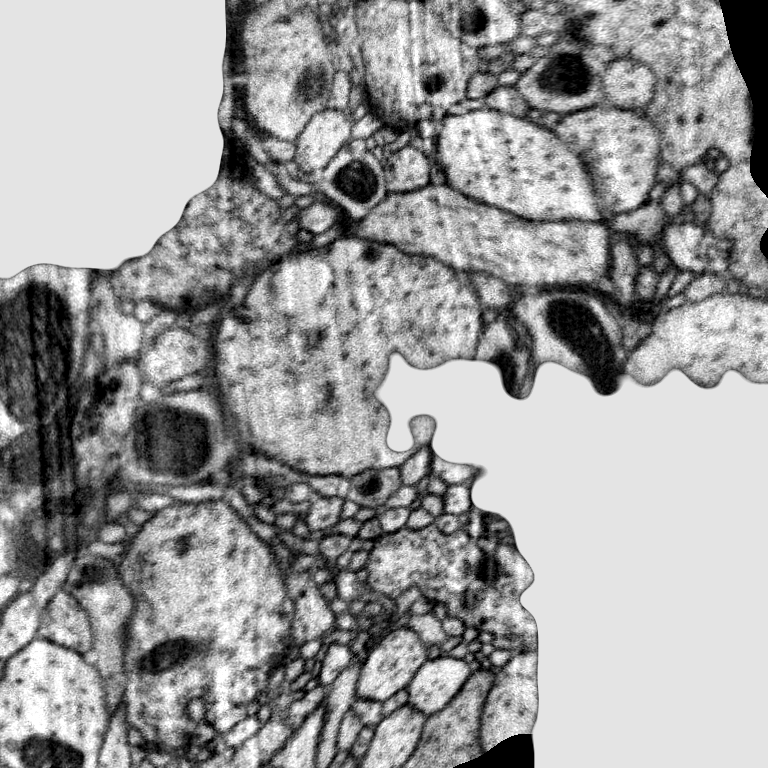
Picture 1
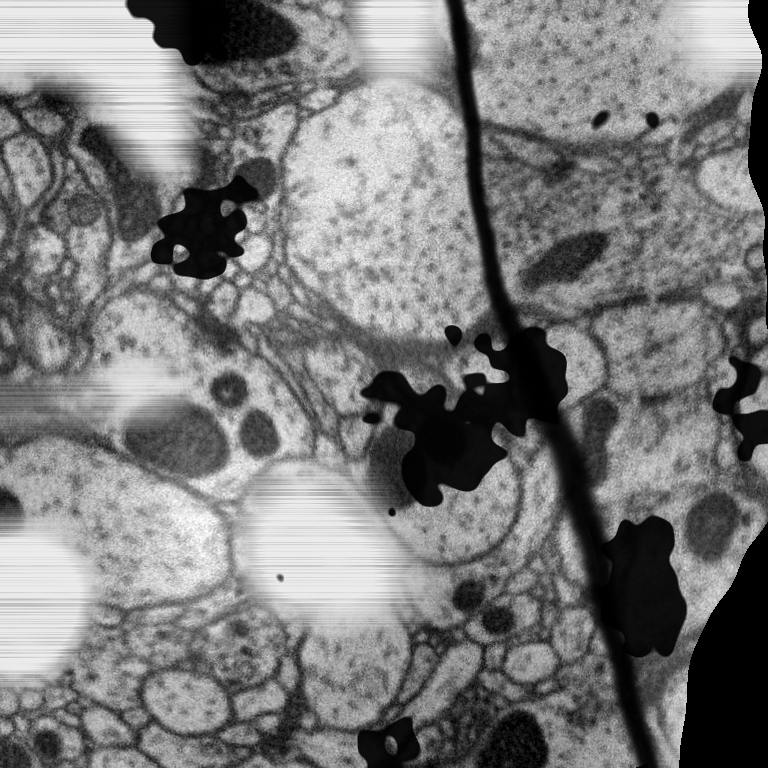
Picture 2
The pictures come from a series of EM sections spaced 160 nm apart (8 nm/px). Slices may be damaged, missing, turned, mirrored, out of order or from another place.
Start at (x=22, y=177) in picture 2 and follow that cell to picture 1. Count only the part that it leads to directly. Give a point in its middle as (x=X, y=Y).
(x=391, y=666)

